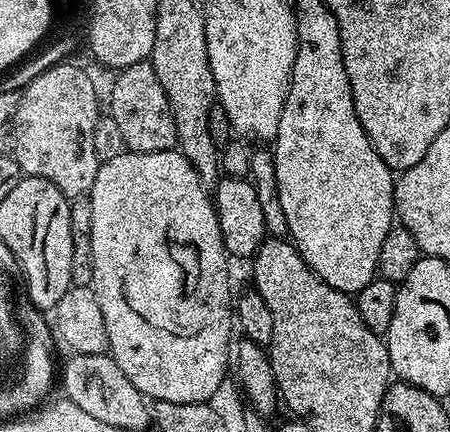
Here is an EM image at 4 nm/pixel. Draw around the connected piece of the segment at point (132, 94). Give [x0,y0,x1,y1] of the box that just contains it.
[108,60,177,153]

